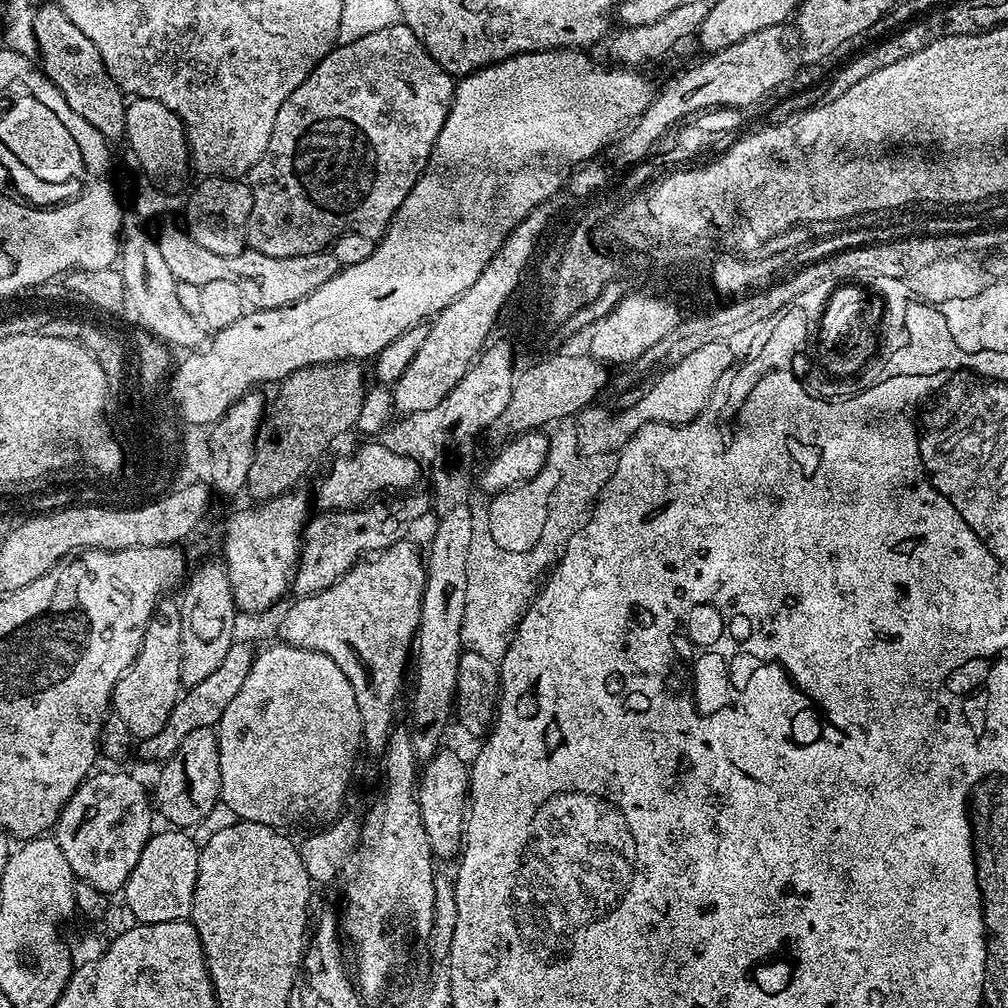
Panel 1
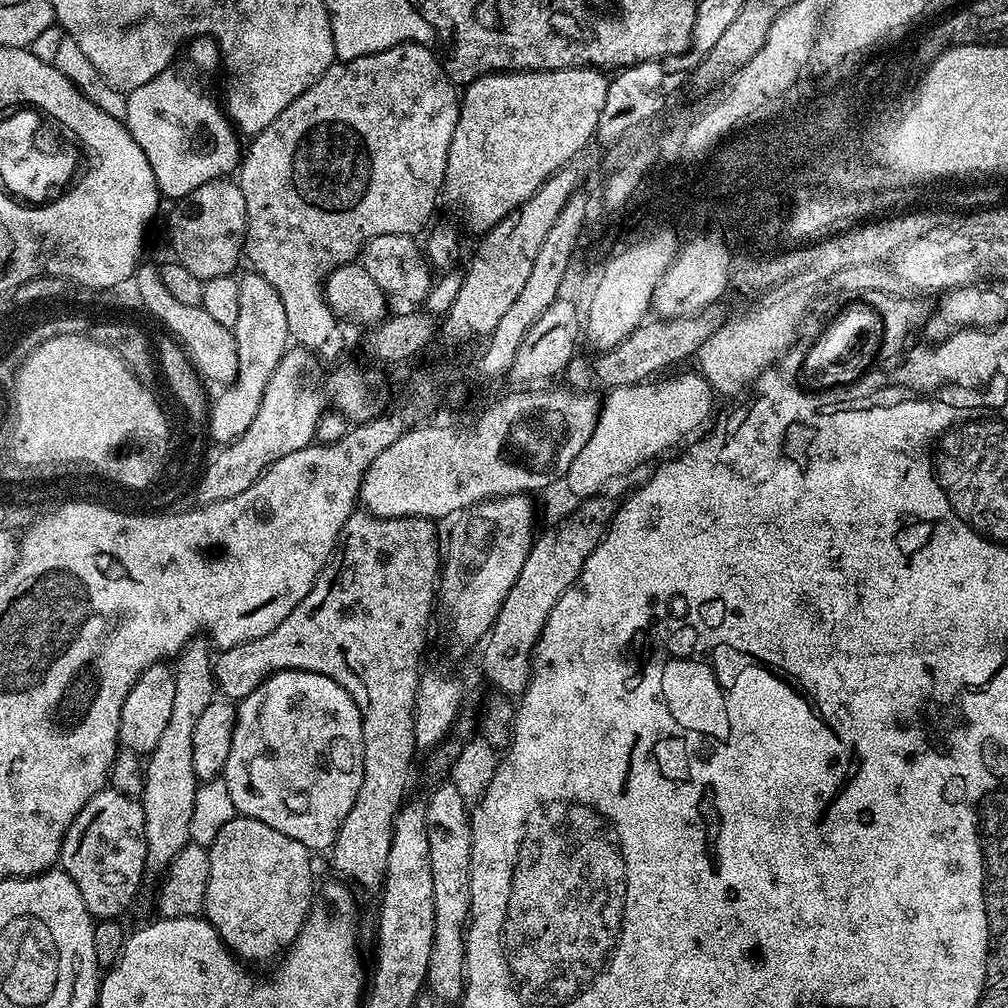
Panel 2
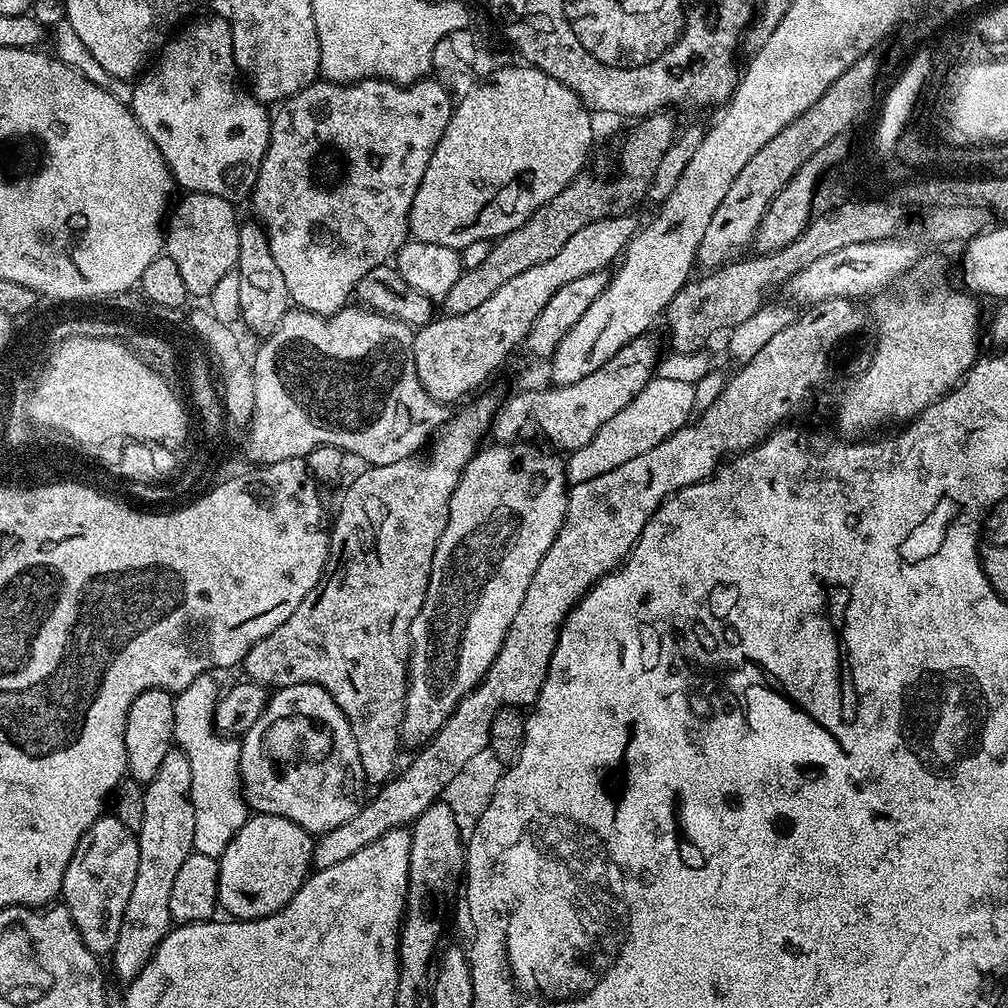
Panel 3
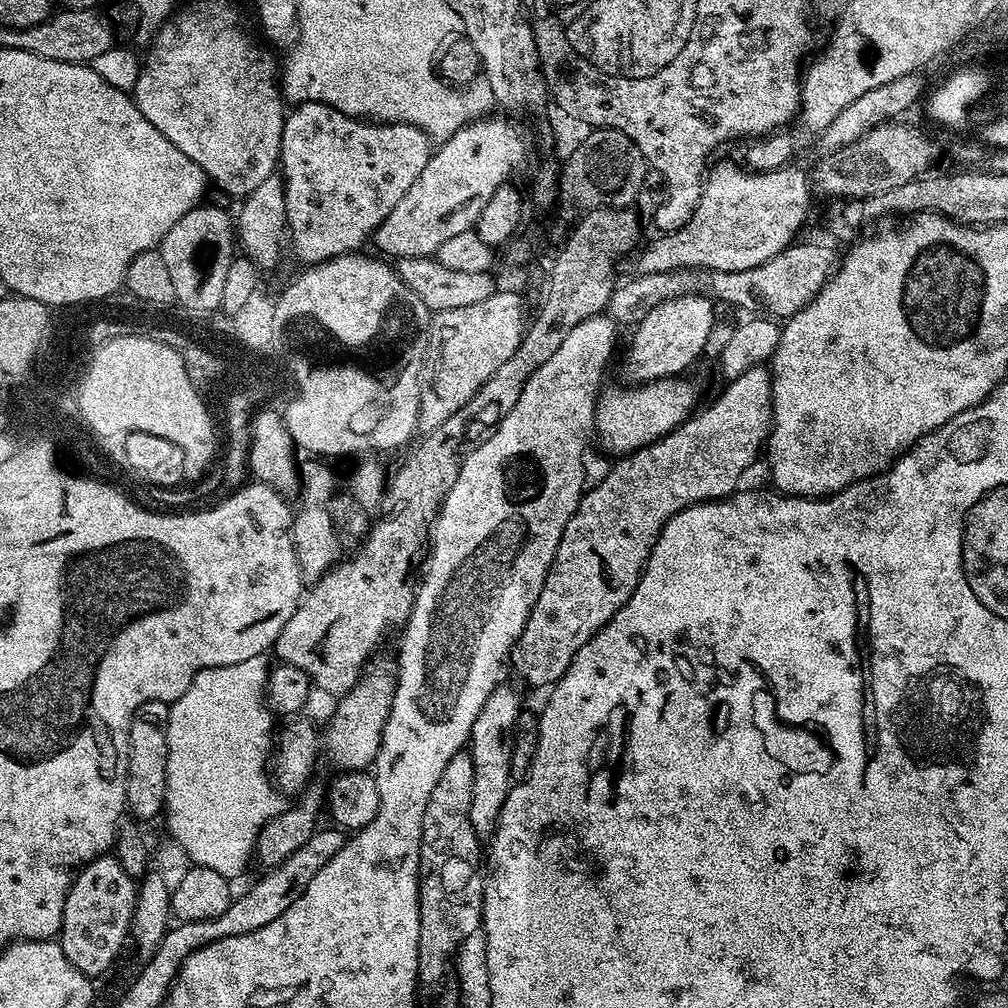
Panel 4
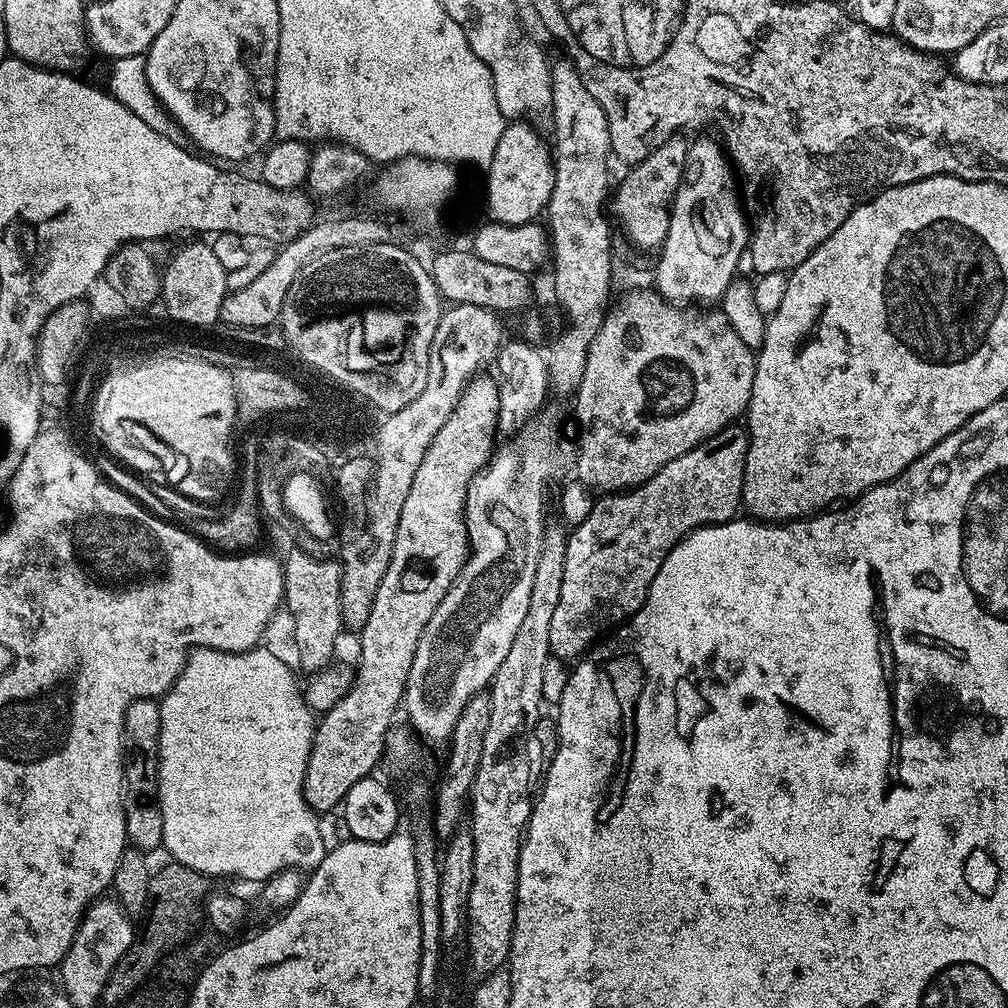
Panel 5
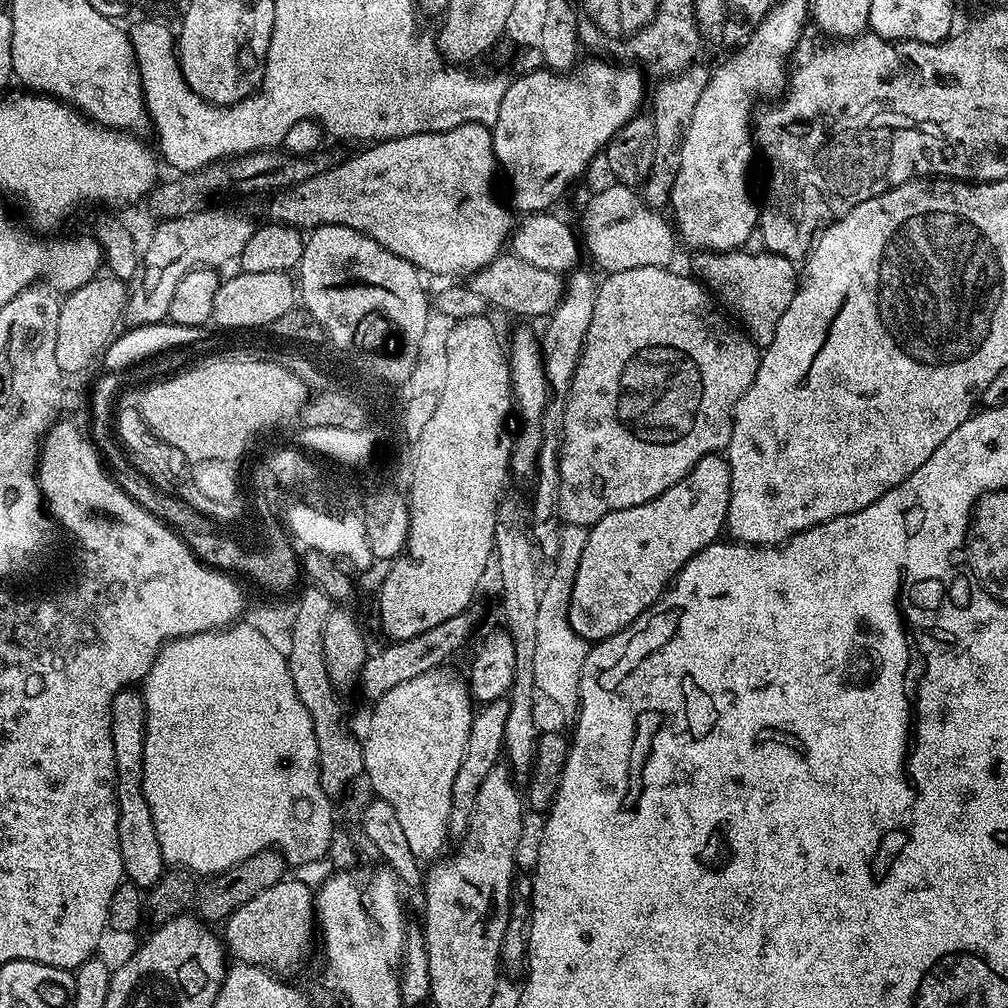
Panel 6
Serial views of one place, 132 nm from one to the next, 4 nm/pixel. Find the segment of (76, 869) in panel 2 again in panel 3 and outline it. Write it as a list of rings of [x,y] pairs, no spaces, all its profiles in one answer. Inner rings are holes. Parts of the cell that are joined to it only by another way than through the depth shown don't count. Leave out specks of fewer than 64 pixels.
[[[101,814],[82,834],[70,862],[66,866],[63,903],[74,918],[74,926],[91,952],[111,953],[118,942],[118,930],[122,930],[122,914],[126,914],[126,902],[130,902],[130,890],[134,890],[134,878],[138,874],[137,833],[131,832],[114,814]]]

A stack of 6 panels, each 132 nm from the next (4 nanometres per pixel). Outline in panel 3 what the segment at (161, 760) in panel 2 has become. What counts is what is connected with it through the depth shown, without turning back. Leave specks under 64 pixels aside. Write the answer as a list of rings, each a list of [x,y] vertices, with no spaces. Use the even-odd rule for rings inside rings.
[[[173,750],[166,754],[166,758],[162,762],[162,766],[158,766],[158,774],[154,774],[154,778],[145,787],[144,801],[146,802],[146,810],[142,810],[142,826],[138,833],[140,849],[138,850],[138,874],[134,878],[134,890],[130,890],[130,902],[126,902],[126,914],[122,914],[122,930],[118,930],[118,942],[112,948],[110,959],[112,959],[112,968],[116,971],[116,976],[121,982],[127,982],[138,978],[138,974],[146,966],[146,962],[150,962],[150,958],[154,954],[154,950],[162,942],[162,938],[166,938],[166,934],[172,931],[174,921],[170,914],[170,889],[174,886],[174,878],[178,875],[178,870],[182,866],[182,862],[186,862],[186,858],[191,856],[194,851],[194,806],[192,805],[192,779],[190,778],[190,762],[186,758],[186,754],[179,750]]]

